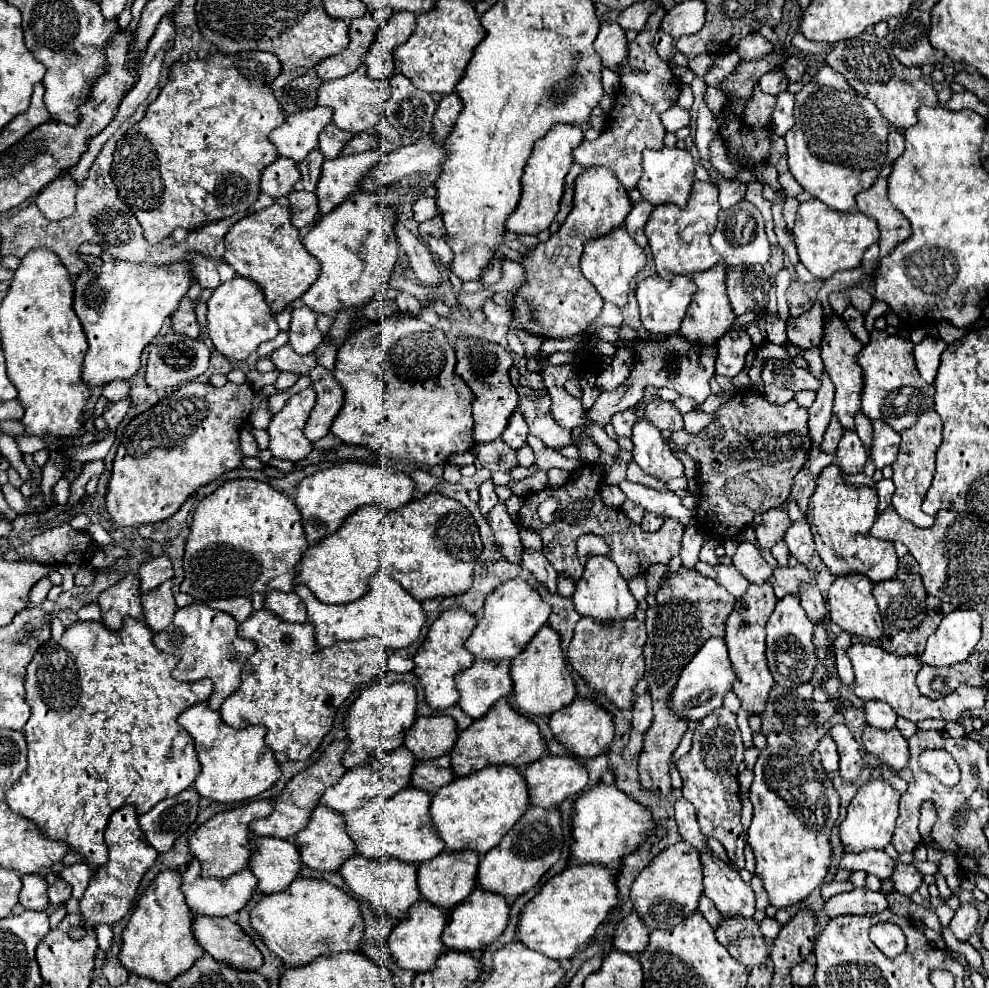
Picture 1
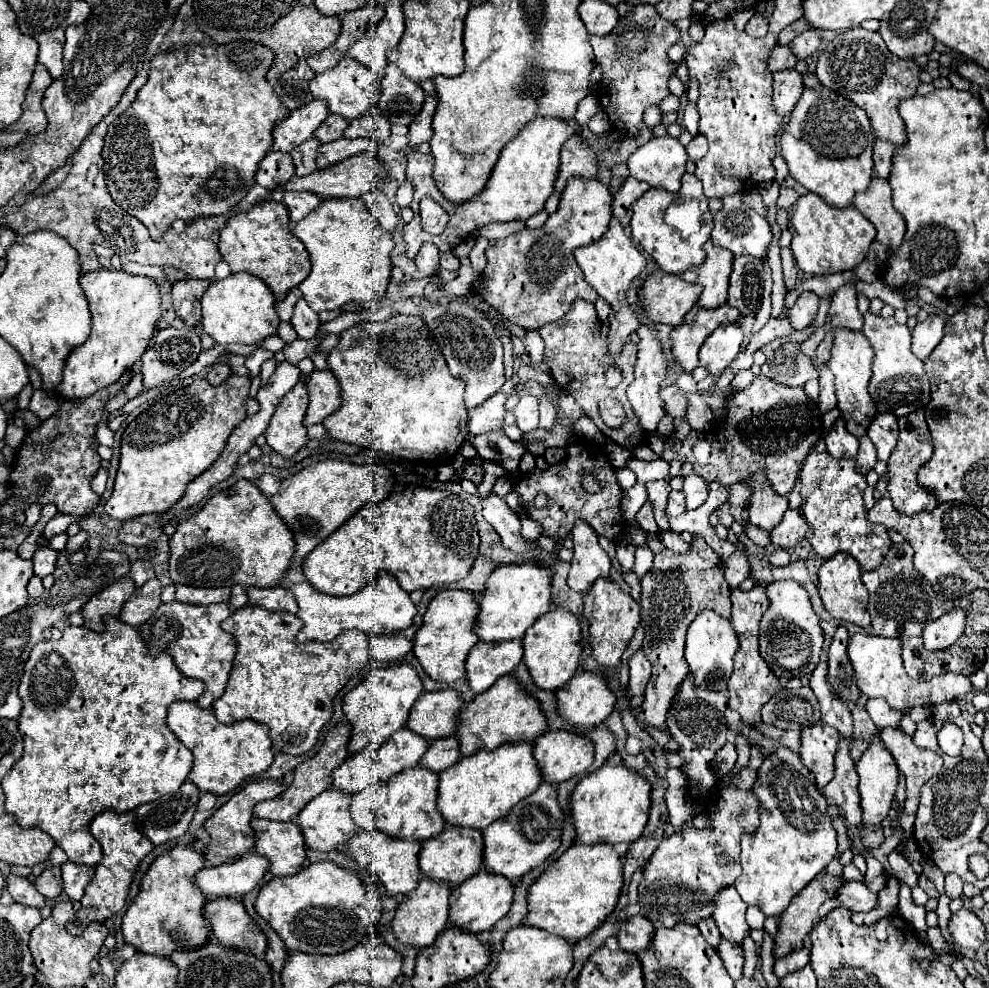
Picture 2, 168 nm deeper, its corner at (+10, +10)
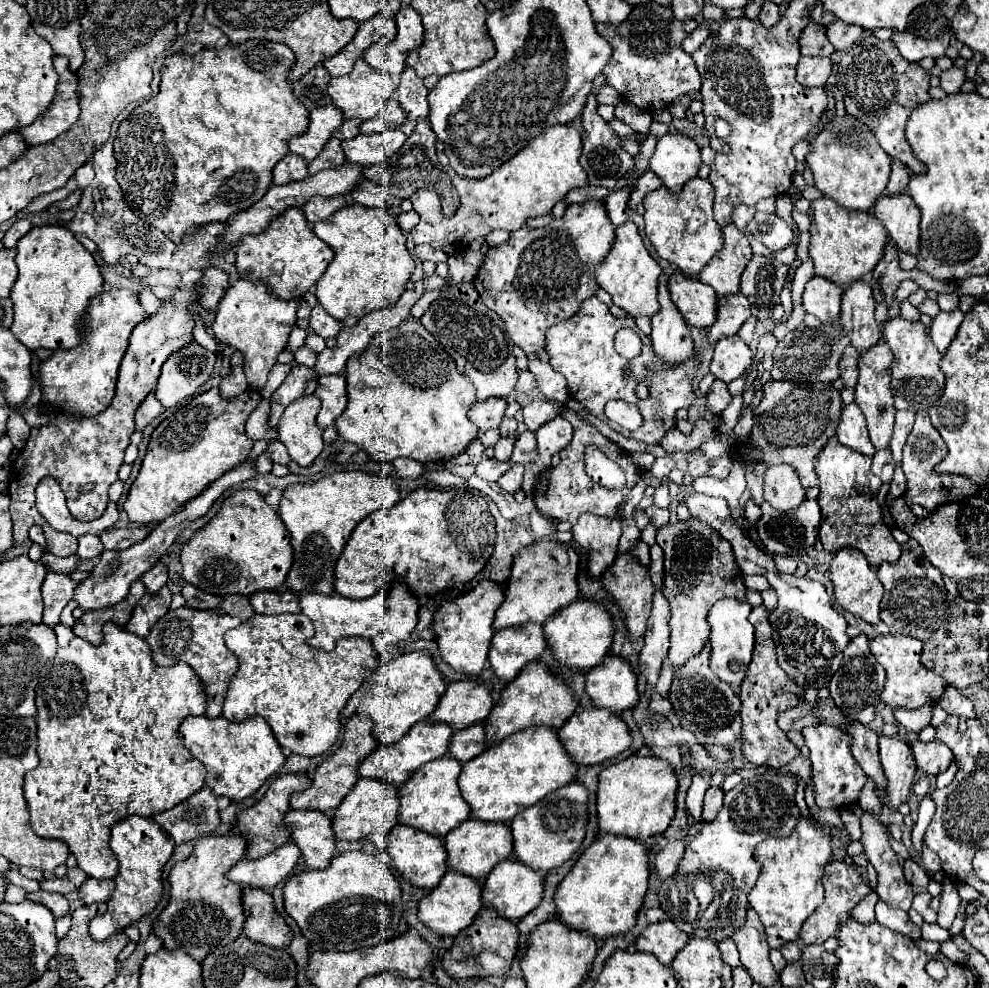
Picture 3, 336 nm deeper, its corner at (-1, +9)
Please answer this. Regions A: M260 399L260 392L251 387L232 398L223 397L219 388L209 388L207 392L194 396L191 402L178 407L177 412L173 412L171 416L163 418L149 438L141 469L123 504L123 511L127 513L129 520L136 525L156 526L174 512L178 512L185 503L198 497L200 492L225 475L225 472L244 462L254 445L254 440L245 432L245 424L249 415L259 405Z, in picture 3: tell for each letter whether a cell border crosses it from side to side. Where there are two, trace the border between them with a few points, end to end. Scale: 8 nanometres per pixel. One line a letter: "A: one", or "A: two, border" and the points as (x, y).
A: one

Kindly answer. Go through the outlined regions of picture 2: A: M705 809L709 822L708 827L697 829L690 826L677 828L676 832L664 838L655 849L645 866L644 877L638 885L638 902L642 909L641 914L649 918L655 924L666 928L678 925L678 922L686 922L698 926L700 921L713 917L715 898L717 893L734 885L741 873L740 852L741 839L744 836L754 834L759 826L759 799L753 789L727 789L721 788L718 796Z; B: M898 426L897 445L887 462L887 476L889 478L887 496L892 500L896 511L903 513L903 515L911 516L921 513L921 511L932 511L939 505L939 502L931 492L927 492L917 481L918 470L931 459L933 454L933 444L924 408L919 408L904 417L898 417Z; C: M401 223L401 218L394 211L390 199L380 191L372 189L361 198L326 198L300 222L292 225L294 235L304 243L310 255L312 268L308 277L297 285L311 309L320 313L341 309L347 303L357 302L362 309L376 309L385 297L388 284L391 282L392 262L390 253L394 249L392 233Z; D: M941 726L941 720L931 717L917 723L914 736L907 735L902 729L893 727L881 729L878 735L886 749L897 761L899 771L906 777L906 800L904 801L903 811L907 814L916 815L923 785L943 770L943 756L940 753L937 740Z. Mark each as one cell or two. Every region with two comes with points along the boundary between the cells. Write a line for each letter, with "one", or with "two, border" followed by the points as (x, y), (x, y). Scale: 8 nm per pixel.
A: one
B: one
C: two, border (361, 198), (370, 214), (391, 234)
D: two, border (913, 736), (912, 740), (918, 746), (939, 752)

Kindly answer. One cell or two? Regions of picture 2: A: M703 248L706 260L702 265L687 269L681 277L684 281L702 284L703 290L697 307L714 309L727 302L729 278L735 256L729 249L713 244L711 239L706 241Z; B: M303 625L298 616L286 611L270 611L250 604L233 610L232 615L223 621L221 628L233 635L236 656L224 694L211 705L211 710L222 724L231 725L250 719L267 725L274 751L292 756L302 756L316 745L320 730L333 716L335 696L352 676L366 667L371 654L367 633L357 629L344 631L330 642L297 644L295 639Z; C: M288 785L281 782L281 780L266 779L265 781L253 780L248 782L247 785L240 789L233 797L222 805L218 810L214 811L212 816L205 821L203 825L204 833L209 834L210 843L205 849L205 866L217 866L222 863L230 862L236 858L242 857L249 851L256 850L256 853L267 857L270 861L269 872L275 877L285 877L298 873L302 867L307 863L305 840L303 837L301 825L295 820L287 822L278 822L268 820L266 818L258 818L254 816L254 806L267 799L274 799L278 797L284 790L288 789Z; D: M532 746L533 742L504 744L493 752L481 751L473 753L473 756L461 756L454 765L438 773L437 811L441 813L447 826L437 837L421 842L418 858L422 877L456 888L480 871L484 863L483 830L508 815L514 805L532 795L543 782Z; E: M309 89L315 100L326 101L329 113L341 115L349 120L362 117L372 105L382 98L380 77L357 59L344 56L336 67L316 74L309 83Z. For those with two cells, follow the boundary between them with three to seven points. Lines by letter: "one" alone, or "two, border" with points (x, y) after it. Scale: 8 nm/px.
A: one
B: one
C: two, border (254, 816), (250, 820), (249, 825), (253, 831), (255, 849)
D: two, border (447, 826), (470, 827), (482, 831)
E: one

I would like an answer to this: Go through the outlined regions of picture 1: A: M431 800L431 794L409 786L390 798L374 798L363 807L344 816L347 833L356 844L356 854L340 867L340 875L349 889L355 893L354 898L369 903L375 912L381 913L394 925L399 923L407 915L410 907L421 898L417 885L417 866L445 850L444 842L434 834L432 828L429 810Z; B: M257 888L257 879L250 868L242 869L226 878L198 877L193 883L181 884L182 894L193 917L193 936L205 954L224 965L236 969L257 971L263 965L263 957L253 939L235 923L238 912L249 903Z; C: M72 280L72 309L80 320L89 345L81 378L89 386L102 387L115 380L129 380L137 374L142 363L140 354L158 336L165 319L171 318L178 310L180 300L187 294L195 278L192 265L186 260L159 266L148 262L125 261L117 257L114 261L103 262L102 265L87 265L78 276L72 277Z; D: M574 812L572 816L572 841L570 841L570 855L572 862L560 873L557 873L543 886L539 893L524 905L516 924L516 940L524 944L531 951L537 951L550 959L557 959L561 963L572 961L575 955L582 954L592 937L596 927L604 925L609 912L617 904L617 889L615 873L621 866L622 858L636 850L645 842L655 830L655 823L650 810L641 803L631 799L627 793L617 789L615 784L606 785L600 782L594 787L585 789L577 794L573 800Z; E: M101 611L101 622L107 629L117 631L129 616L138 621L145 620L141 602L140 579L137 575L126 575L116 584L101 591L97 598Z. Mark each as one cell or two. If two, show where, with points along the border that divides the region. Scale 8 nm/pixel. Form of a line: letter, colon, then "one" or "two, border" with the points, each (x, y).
A: two, border (356, 854), (359, 853), (367, 858), (386, 855), (398, 860), (412, 862), (416, 866)
B: two, border (195, 918), (200, 915), (233, 918)
C: one
D: two, border (572, 861), (602, 864), (614, 871)
E: one

